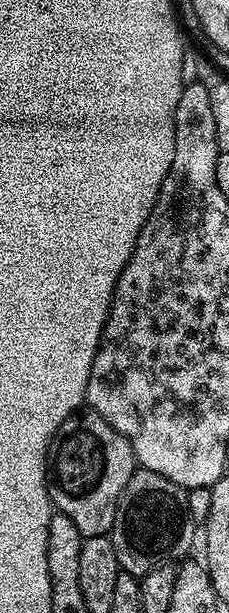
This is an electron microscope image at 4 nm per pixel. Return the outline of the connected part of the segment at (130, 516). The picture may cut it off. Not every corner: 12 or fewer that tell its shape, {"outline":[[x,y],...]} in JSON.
{"outline":[[134,470],[111,532],[124,574],[190,554],[186,492]]}

